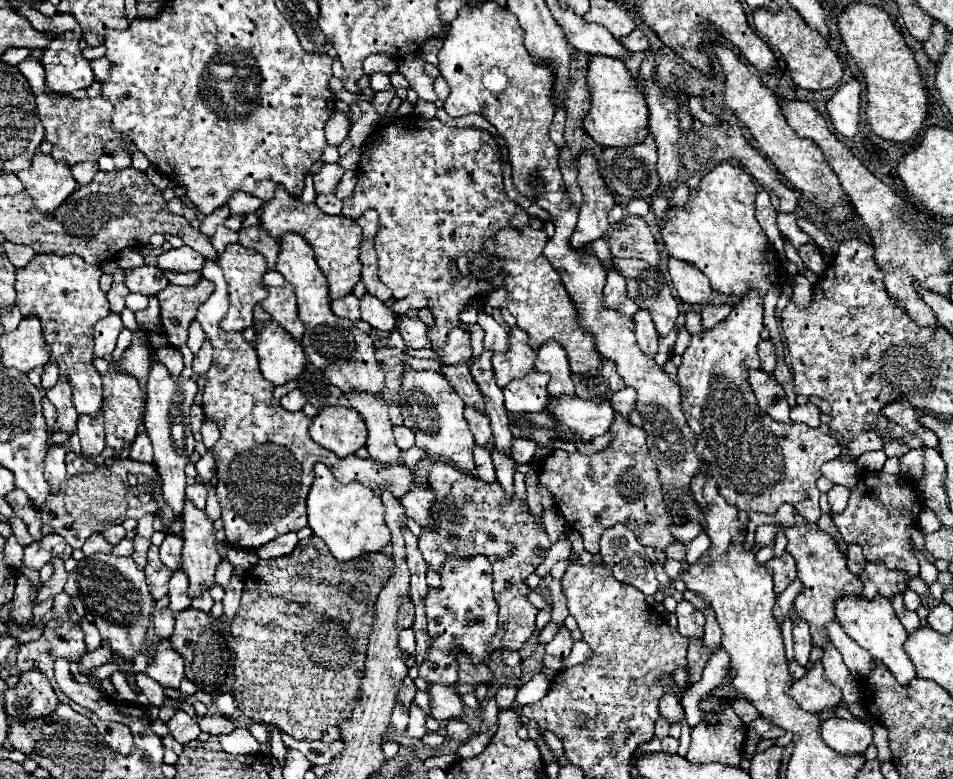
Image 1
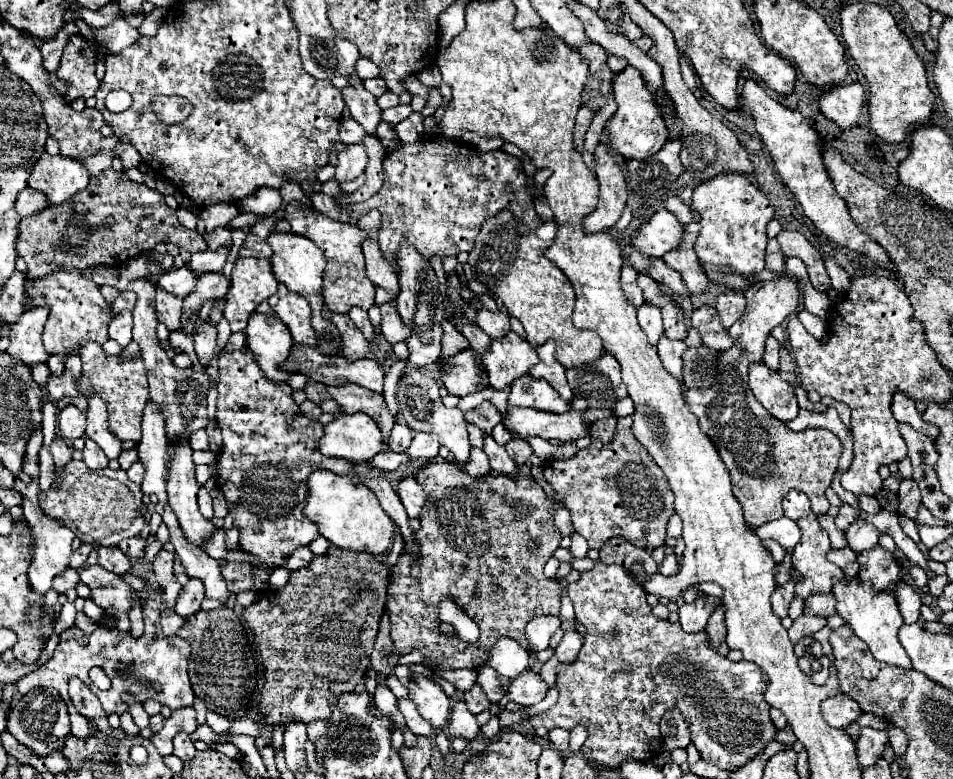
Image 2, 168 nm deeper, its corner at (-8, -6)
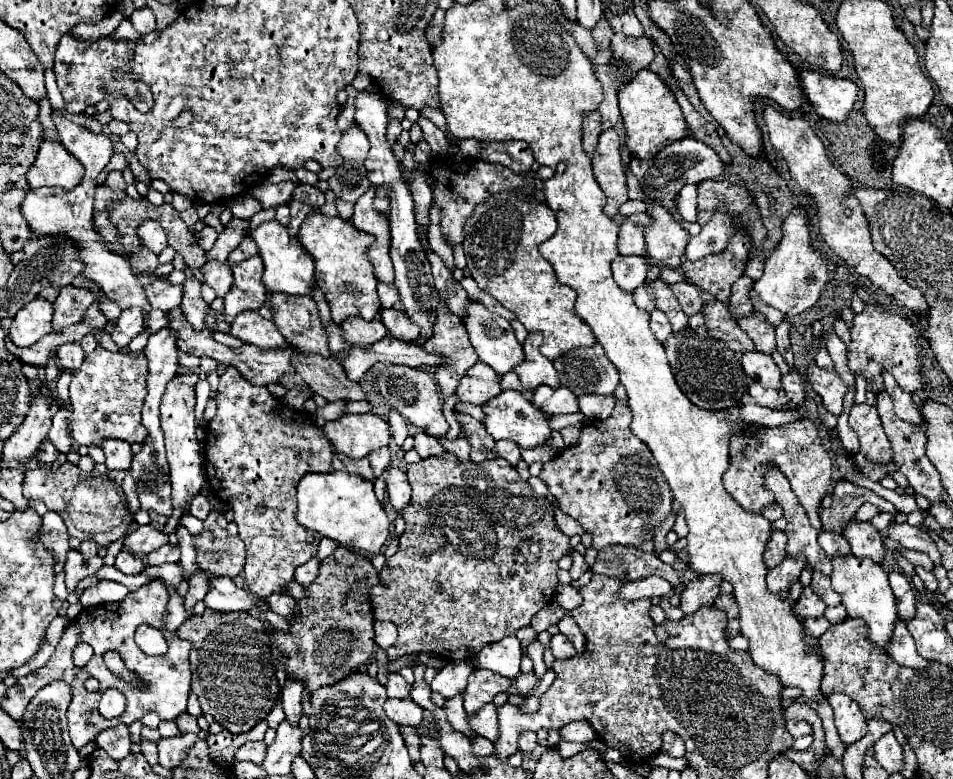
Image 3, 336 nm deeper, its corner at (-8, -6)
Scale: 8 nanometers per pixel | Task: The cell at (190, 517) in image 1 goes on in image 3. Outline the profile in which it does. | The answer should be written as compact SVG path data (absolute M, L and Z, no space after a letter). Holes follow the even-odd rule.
M176 372L176 376L168 382L166 392L160 402L160 420L164 430L164 442L166 442L166 454L170 464L170 482L172 482L172 504L174 508L182 506L184 502L190 502L196 494L200 494L200 488L206 482L206 470L204 470L204 448L196 442L196 420L194 420L194 388L198 384L198 374L194 372Z

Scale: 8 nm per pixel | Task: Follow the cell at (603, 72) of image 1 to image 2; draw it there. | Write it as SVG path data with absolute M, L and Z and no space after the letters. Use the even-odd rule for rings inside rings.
M626 66L622 72L616 74L614 80L614 100L618 104L614 116L606 122L606 132L610 138L612 148L622 154L624 158L636 158L644 160L660 150L664 142L668 140L668 132L664 126L664 118L660 118L660 112L656 110L656 102L652 102L652 94L646 92L644 80L640 78L638 70L632 66Z

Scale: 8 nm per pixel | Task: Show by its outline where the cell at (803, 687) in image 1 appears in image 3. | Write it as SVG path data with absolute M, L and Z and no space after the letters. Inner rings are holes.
M832 694L828 700L834 708L834 724L840 734L840 740L846 746L858 742L868 732L868 726L856 702L852 702L846 694Z

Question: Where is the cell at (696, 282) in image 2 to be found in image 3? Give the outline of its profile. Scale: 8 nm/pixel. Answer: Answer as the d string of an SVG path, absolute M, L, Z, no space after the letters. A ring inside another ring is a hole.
M644 200L646 214L652 222L646 226L646 250L648 256L662 262L664 266L680 266L682 252L690 240L690 234L680 228L678 222L672 220L666 208L662 208L656 200Z

